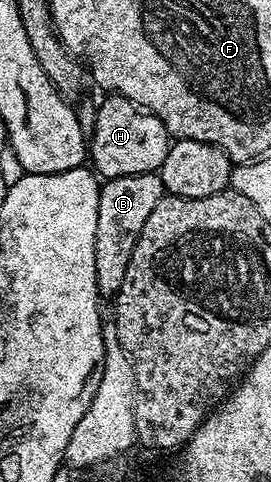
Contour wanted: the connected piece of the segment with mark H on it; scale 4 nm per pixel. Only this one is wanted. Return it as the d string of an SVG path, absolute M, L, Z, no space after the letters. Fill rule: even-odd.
M111 94L100 104L95 127L89 130L89 162L104 179L154 174L162 171L168 145L167 129L156 114L136 106L128 98Z

